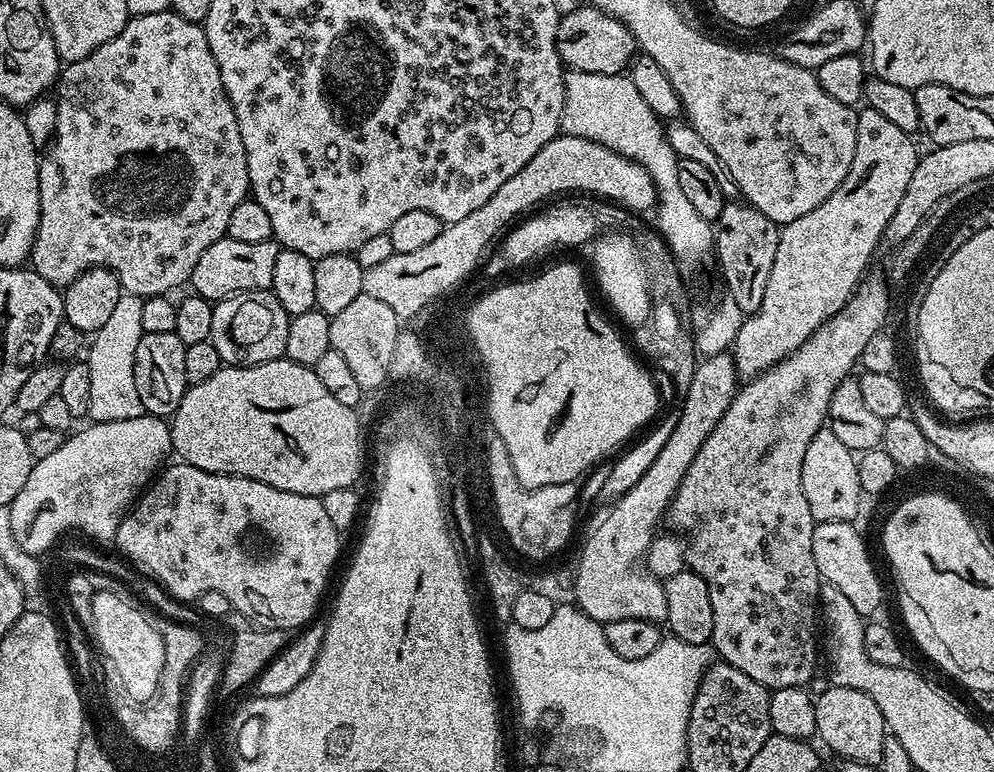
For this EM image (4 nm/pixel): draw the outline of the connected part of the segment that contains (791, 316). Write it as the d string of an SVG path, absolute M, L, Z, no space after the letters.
M861 107L856 117L858 142L854 146L854 162L850 162L850 170L842 186L838 186L838 190L834 190L834 194L830 194L830 198L826 198L822 206L814 206L810 214L802 214L802 218L794 218L794 222L781 227L778 254L774 254L774 266L770 269L770 279L766 282L762 306L745 315L730 349L737 377L758 376L780 360L785 360L791 352L798 350L798 346L802 346L802 342L806 342L806 338L814 334L814 330L818 330L818 326L825 324L830 317L842 310L842 306L846 306L862 277L869 271L868 263L871 262L876 247L881 247L884 227L890 222L890 218L894 218L898 202L902 202L902 194L910 182L910 174L914 174L918 159L918 151L912 145L913 137L894 126L894 122L890 122L890 118L886 118L886 114L882 114L877 108Z

